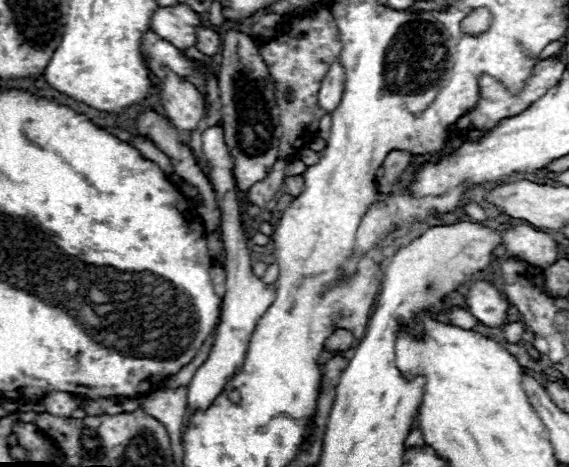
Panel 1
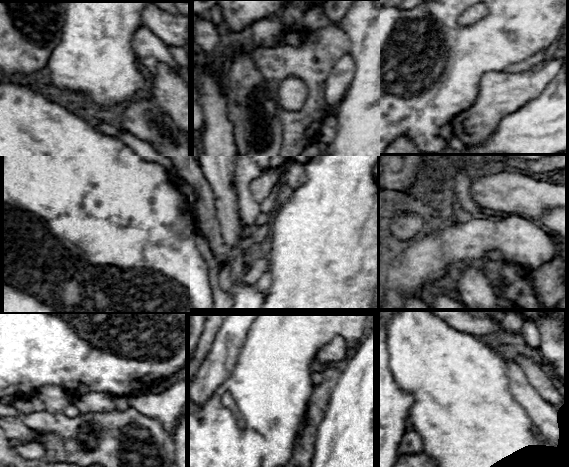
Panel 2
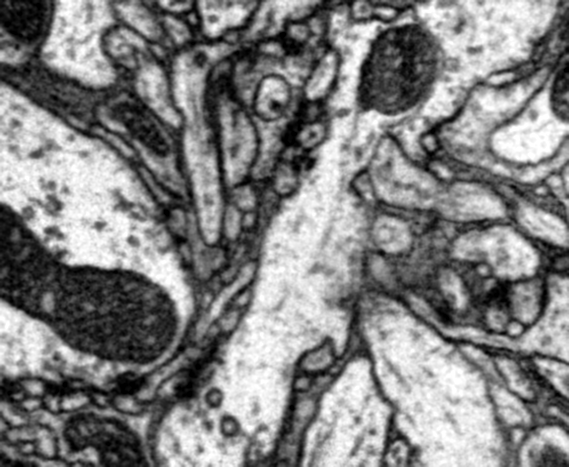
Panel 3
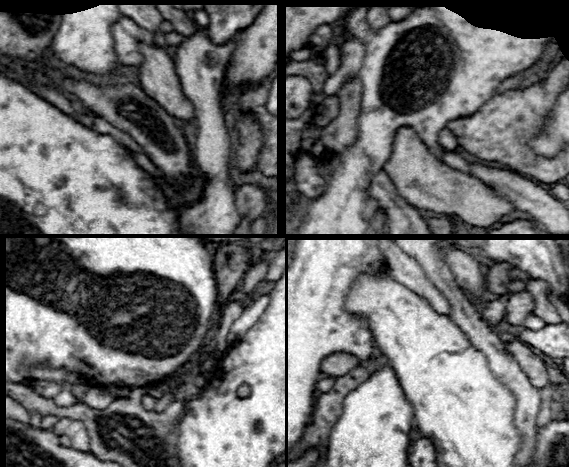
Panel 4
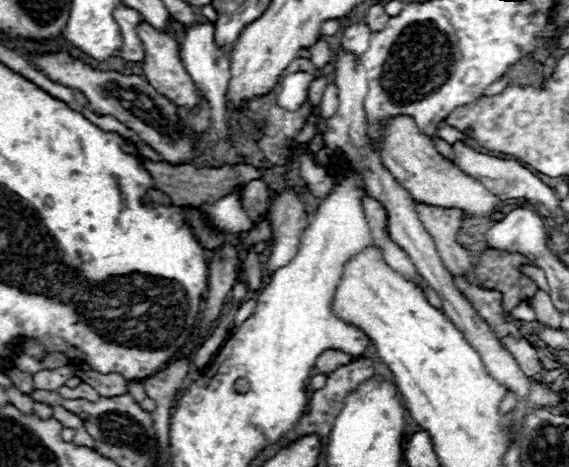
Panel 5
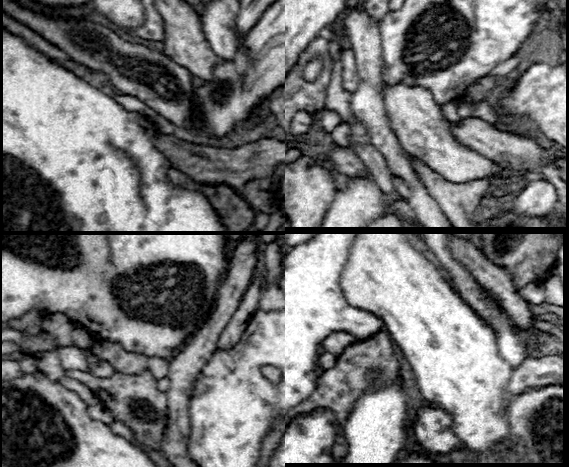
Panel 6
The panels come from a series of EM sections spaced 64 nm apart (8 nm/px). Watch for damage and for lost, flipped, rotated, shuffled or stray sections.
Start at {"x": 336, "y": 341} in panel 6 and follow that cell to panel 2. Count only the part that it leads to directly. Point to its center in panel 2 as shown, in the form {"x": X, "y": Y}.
{"x": 334, "y": 352}

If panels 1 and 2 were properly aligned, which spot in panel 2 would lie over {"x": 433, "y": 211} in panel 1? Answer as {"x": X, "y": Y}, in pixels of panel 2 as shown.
{"x": 428, "y": 208}

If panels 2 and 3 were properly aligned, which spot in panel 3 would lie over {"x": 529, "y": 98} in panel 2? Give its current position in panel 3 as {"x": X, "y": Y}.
{"x": 514, "y": 109}

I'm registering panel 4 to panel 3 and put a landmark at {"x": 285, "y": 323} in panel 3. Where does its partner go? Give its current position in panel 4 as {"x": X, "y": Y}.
{"x": 308, "y": 323}

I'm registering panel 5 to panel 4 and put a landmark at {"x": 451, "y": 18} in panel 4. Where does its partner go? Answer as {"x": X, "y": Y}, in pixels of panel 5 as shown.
{"x": 450, "y": 12}

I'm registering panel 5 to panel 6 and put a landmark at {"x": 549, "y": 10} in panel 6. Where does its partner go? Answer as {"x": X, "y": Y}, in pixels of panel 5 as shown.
{"x": 532, "y": 34}

